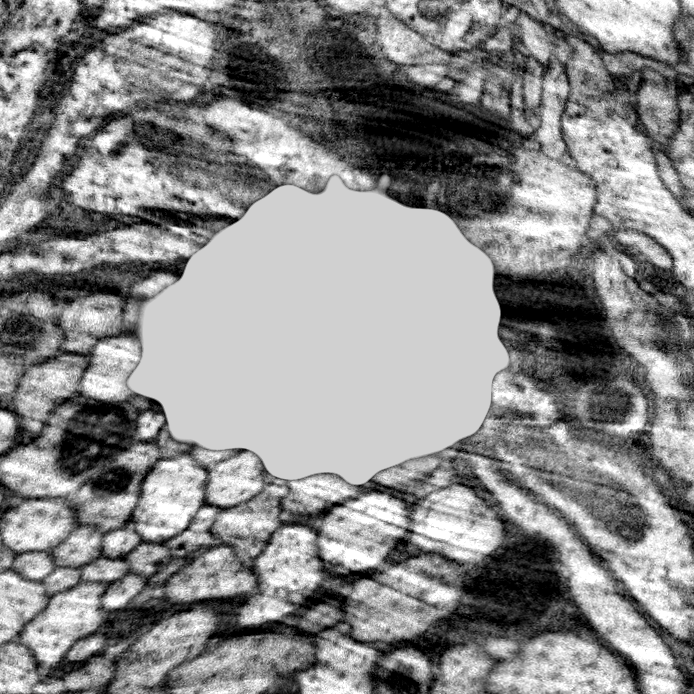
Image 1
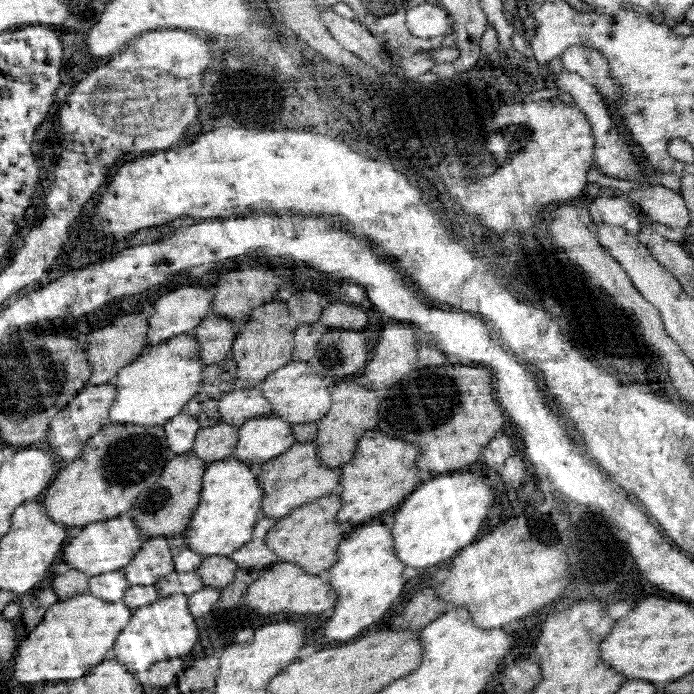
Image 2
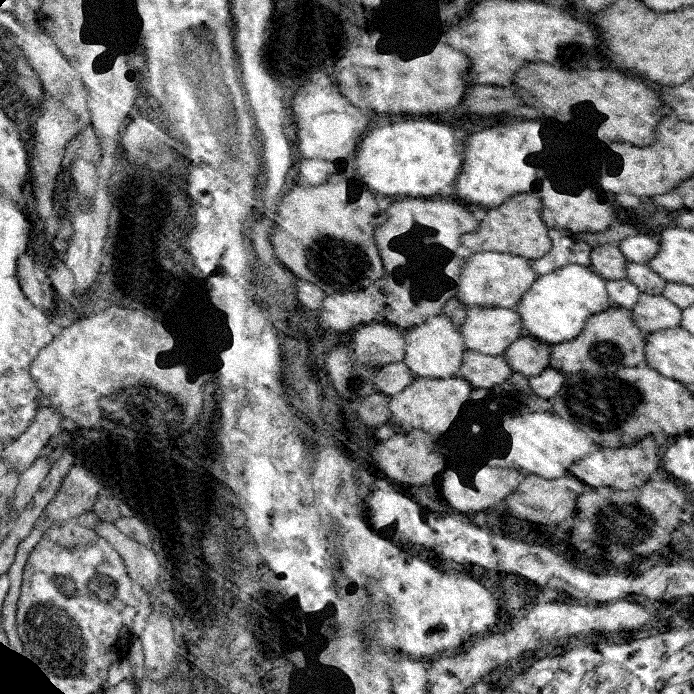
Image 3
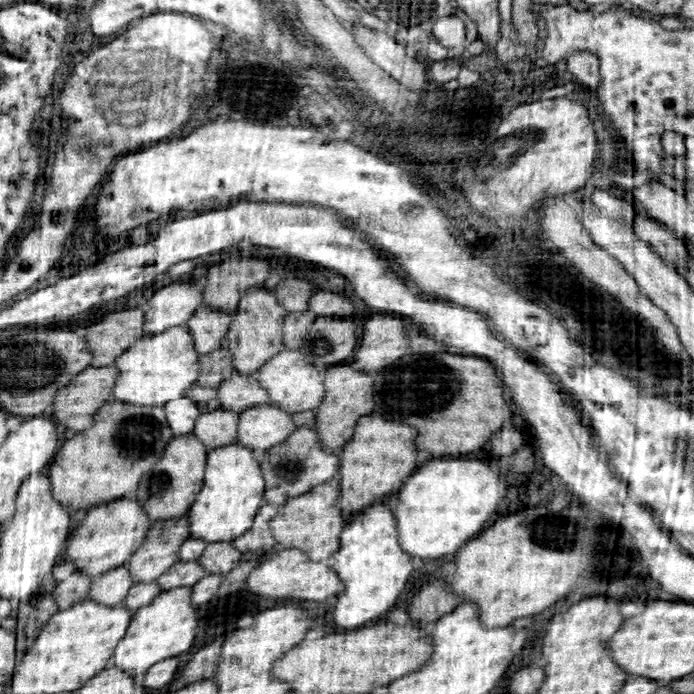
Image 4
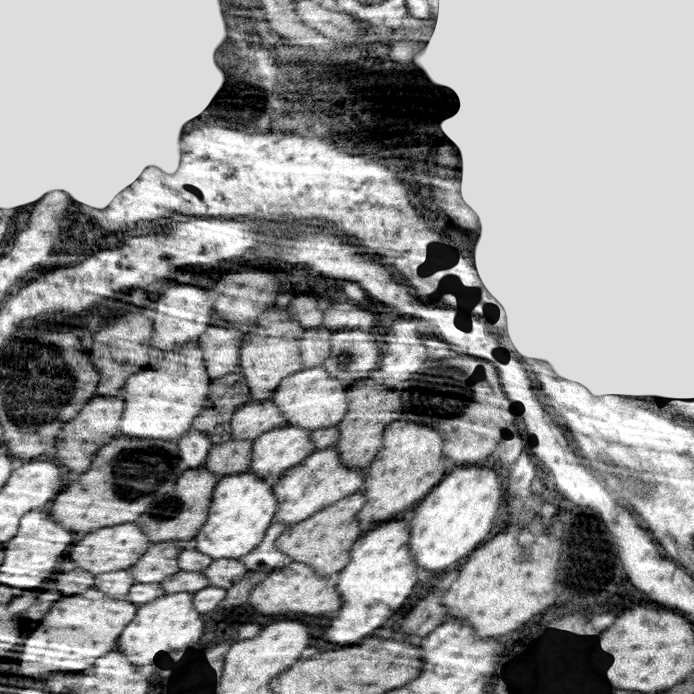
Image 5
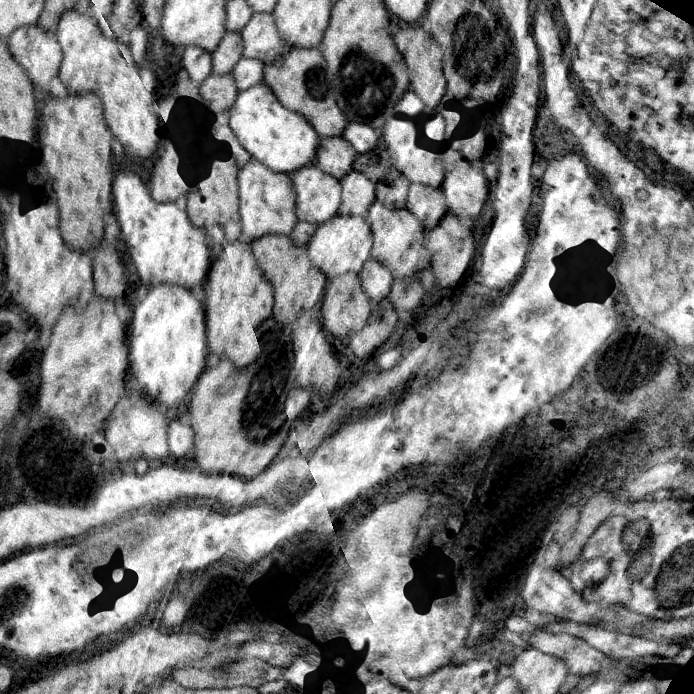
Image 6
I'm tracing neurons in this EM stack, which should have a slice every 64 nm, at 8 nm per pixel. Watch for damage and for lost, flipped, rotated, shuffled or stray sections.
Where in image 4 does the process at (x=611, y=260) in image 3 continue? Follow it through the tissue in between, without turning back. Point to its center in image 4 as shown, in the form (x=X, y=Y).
(x=222, y=559)

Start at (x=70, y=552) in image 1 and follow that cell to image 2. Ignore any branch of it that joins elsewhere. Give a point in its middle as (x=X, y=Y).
(x=156, y=561)

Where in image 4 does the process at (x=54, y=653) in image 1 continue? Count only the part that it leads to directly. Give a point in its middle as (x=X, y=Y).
(x=166, y=628)

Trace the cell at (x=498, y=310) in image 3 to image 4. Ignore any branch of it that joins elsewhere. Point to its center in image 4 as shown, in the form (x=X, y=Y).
(x=259, y=429)

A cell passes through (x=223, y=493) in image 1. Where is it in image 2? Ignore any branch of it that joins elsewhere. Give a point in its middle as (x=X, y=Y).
(x=299, y=478)

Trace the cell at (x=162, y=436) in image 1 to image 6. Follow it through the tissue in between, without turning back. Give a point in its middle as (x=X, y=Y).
(x=334, y=157)

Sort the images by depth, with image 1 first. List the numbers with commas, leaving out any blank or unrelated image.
1, 3, 6, 5, 2, 4

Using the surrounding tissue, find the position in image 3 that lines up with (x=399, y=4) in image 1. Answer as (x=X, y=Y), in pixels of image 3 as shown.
(x=129, y=608)

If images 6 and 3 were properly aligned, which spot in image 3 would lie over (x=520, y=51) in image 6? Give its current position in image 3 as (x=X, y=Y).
(x=607, y=581)

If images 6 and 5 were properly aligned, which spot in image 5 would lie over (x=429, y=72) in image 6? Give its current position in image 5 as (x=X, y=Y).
(x=85, y=427)

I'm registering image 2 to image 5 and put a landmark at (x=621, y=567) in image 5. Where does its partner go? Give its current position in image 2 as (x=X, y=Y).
(x=627, y=560)

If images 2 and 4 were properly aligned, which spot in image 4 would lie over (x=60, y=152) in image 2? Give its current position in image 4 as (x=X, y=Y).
(x=52, y=145)

